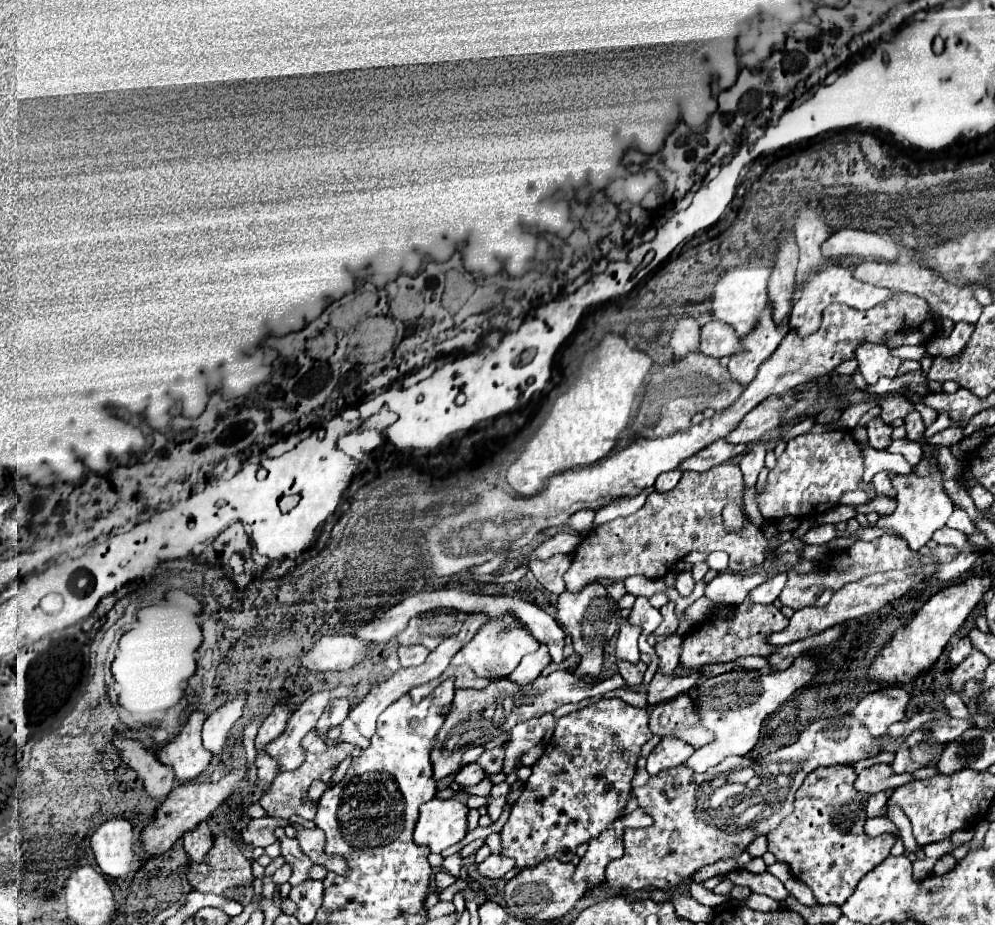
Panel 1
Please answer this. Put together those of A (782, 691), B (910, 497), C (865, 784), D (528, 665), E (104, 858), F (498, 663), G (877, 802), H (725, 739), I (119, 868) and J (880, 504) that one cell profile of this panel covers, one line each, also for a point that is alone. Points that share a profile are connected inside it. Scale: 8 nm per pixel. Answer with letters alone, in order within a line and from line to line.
A H
B
C
D
E I
F
G
J

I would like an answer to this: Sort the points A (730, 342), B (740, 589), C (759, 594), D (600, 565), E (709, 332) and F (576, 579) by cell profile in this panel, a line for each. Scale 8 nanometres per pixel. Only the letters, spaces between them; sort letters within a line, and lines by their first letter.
A E
B
C
D F

